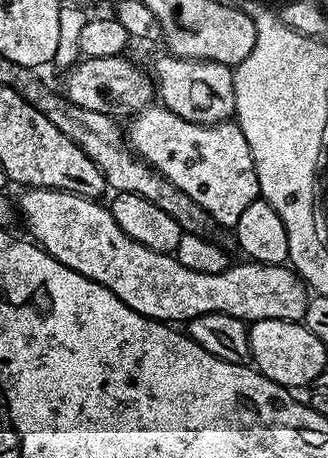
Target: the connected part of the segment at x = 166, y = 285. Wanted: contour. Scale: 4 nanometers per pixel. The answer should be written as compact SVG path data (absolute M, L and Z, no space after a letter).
M24 188L21 191L18 212L22 224L28 227L27 235L55 260L70 266L78 274L106 286L118 299L126 302L130 310L142 314L151 320L165 322L187 322L202 314L230 314L245 322L253 320L294 320L303 321L306 306L310 299L309 289L291 267L284 264L257 264L255 262L233 263L222 274L198 274L176 260L175 255L150 250L142 242L134 242L114 222L111 207L100 205L99 199L91 196L79 196L53 188Z

